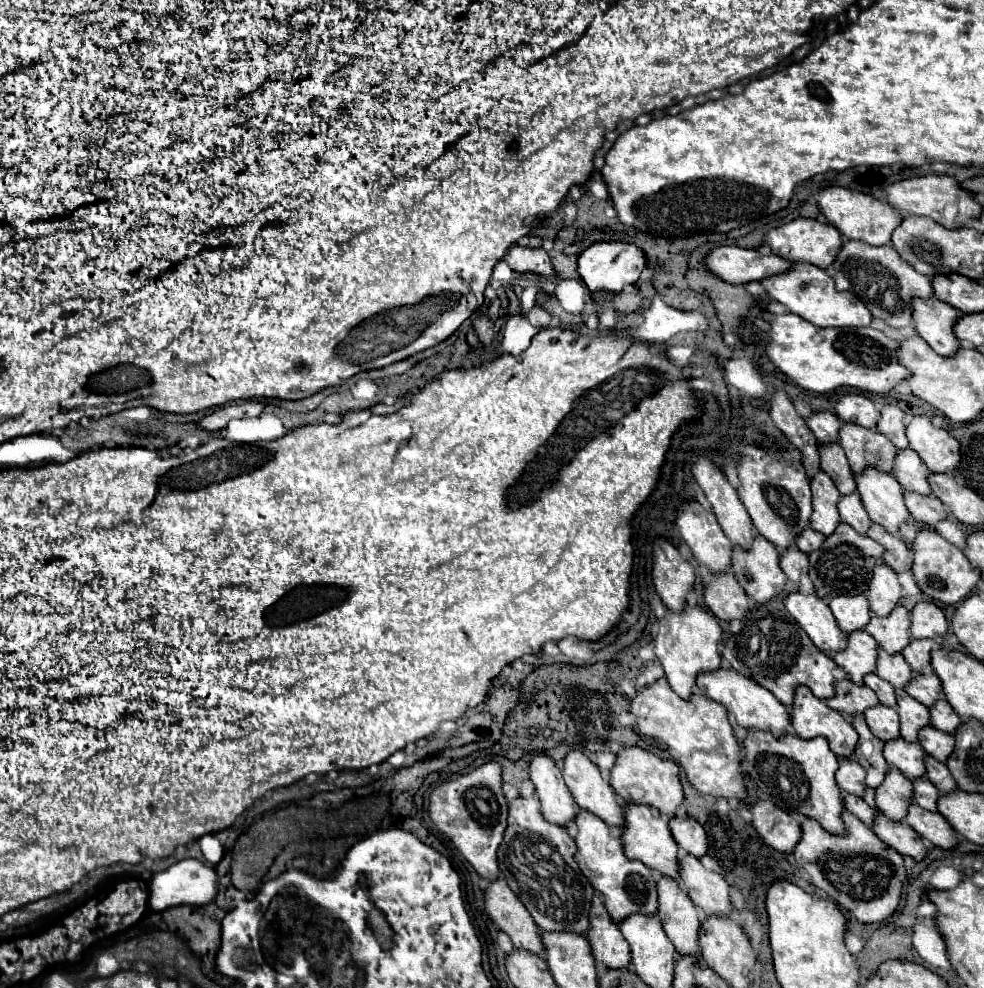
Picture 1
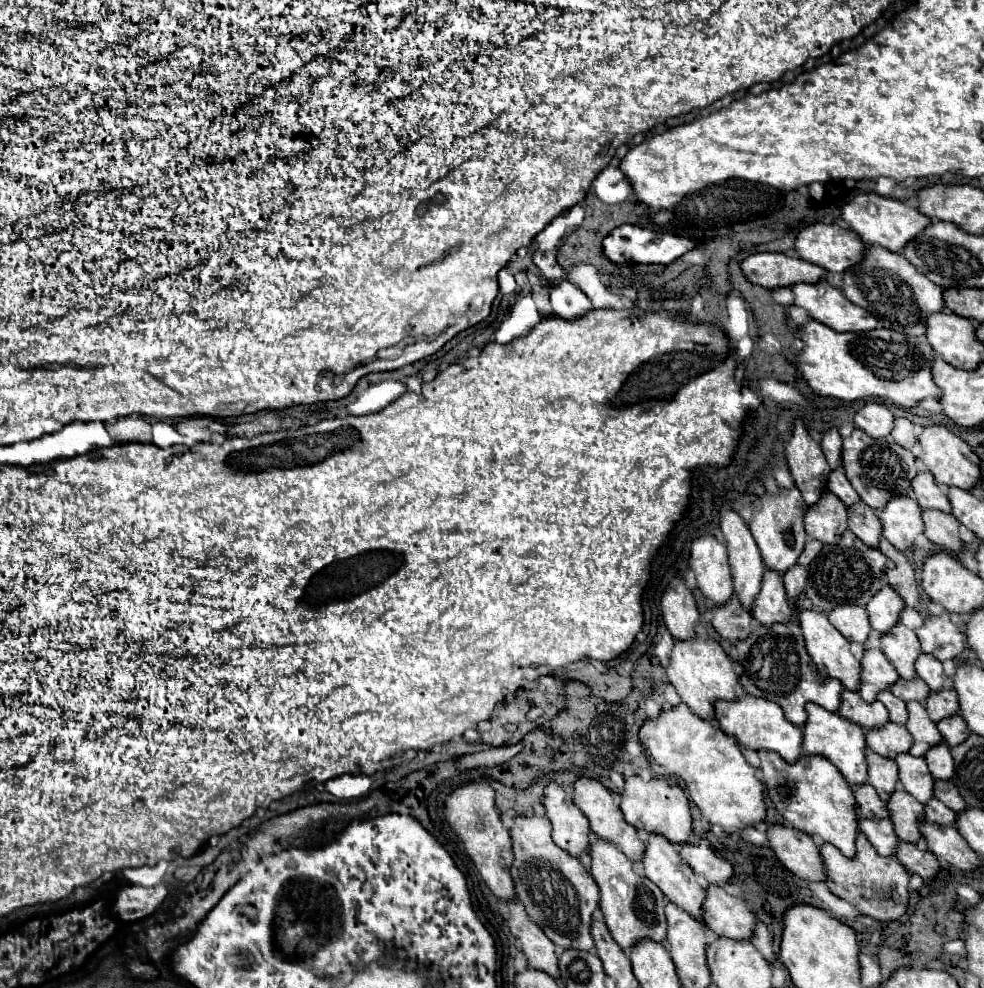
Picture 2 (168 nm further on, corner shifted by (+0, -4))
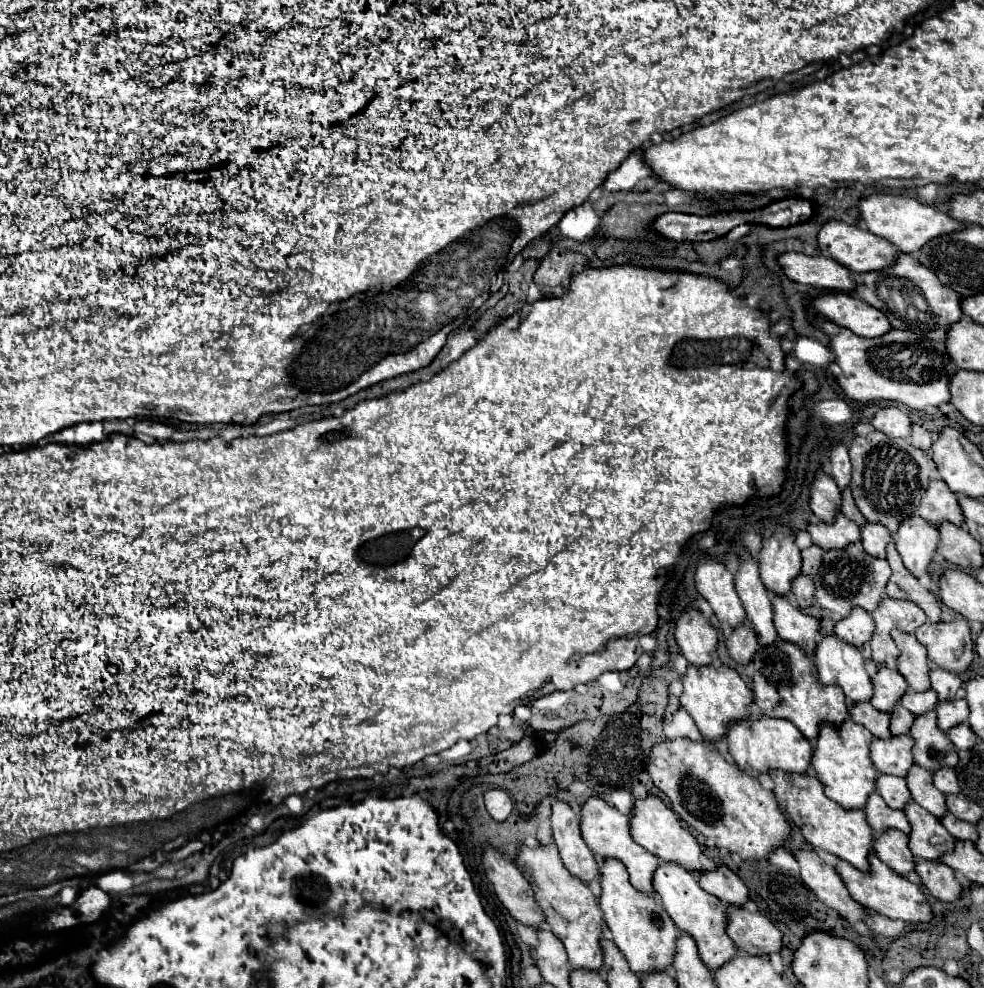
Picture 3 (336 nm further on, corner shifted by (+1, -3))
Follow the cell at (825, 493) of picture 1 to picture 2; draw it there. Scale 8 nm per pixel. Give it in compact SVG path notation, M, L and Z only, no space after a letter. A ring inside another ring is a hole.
M824 492L820 502L810 506L808 514L804 514L804 528L810 538L822 544L836 544L848 528L846 506L842 506L832 492Z

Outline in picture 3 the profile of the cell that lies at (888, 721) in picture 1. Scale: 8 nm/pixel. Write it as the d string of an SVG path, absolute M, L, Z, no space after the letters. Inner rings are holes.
M893 735L889 739L873 739L871 761L881 773L905 777L907 769L913 765L911 757L913 739L911 735Z

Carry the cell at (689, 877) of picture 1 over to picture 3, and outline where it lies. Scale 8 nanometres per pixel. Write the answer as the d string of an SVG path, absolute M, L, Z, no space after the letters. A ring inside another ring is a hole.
M729 907L727 935L737 949L749 955L769 955L781 949L781 931L761 913L751 913L745 907Z

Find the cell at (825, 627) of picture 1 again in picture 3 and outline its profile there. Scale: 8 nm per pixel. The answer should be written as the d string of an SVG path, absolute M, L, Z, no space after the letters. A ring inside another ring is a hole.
M823 635L815 647L815 665L819 683L839 685L849 703L871 699L871 679L863 669L863 655L857 647L837 635Z

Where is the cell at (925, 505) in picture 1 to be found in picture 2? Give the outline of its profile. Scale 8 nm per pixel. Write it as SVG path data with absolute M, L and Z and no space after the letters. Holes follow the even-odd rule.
M924 510L922 518L926 526L924 536L930 542L942 546L948 552L954 552L954 556L964 550L964 542L960 540L960 534L958 534L960 522L952 514L944 514L940 510Z

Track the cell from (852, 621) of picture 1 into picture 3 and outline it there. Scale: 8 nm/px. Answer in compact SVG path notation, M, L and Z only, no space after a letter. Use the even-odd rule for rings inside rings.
M853 607L845 619L835 623L835 635L855 647L867 643L871 639L871 633L873 633L873 619L867 611L859 607Z

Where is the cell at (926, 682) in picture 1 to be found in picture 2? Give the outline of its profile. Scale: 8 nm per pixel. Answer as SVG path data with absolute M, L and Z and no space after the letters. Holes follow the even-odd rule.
M940 690L940 692L930 692L930 698L926 700L926 710L932 722L940 722L942 718L950 718L960 710L958 698L954 690Z

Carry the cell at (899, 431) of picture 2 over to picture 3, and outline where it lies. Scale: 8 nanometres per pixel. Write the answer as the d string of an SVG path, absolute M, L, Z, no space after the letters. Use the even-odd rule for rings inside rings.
M911 425L911 445L915 445L917 449L921 449L921 451L929 451L931 449L931 443L933 443L933 435L927 431L927 429L923 429L921 425Z

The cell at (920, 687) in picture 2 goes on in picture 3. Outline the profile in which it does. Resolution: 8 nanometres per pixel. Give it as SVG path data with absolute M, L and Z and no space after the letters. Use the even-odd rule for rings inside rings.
M927 689L927 691L907 691L903 697L901 697L901 705L905 709L909 709L913 715L919 715L919 713L927 713L935 707L937 703L937 693L933 689Z

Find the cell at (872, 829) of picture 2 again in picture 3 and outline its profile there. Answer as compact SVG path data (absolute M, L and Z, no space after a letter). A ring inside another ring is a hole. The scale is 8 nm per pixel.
M885 829L885 833L873 839L875 855L901 875L907 875L915 865L915 857L907 849L907 839L909 837L899 829Z

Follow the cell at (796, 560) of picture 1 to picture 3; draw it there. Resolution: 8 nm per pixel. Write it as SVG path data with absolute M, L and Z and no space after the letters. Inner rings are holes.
M799 575L791 581L791 593L797 601L799 607L809 607L813 605L813 593L815 593L815 587L813 587L813 579L809 575Z

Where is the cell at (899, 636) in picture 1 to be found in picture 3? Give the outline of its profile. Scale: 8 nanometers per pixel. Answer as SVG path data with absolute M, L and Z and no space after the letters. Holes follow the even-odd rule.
M897 629L891 631L891 637L897 643L897 649L901 651L897 659L897 671L905 677L909 689L913 691L929 689L931 687L931 683L927 681L929 661L927 661L925 647L913 635L907 635Z

